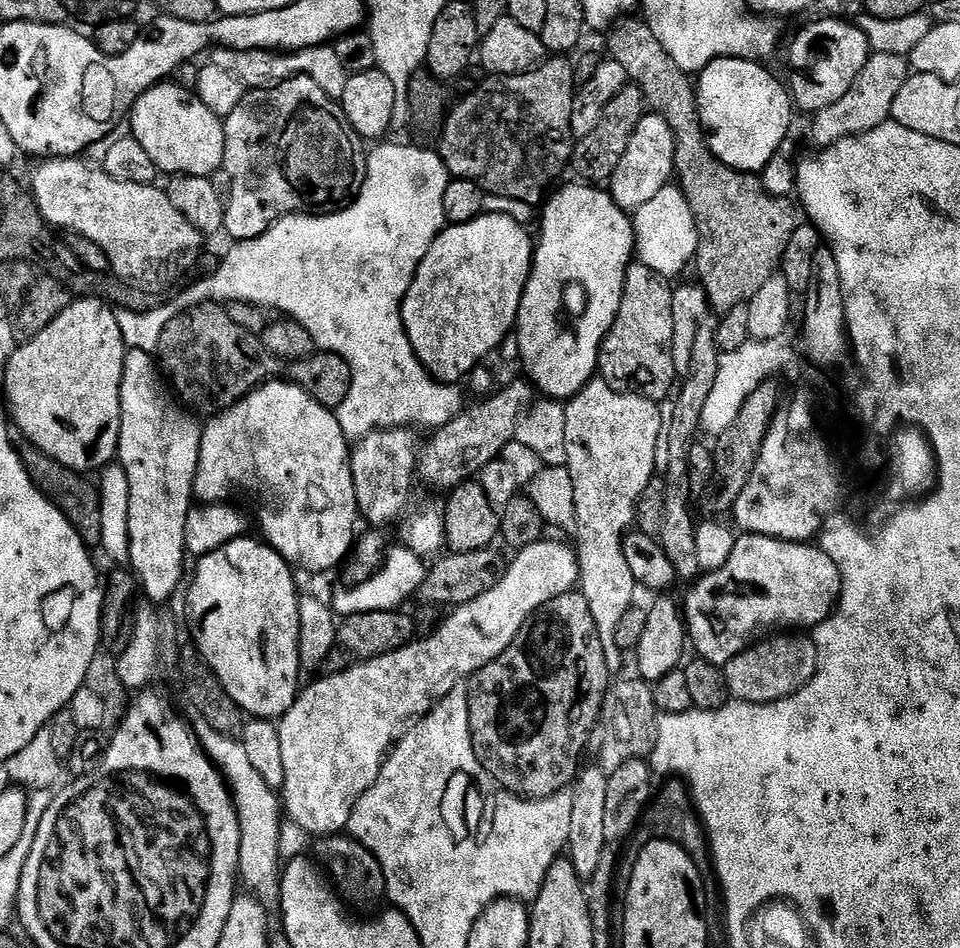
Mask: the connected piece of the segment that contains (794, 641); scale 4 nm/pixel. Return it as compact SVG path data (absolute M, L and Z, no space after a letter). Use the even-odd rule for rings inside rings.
M772 634L761 640L764 640L761 644L753 643L745 652L735 656L730 663L723 665L722 671L726 678L728 694L733 701L746 704L778 702L802 690L802 686L806 686L806 682L814 678L814 670L818 666L818 650L814 646L811 635Z

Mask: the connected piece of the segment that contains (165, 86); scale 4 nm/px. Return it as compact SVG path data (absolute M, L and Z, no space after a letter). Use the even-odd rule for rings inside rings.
M161 82L144 92L136 100L136 107L130 113L130 123L134 139L142 142L142 150L150 154L154 166L161 173L169 172L169 177L179 178L182 176L206 176L211 178L215 172L224 167L224 122L221 117L214 114L196 97L191 87L183 88L173 82Z

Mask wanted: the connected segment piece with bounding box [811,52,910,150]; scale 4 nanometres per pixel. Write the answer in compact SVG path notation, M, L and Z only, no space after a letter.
M872 52L866 66L862 66L862 74L858 74L854 86L850 86L850 90L846 90L846 94L842 94L842 98L838 98L834 106L826 106L811 117L812 140L817 144L817 149L823 150L839 140L861 136L889 123L894 98L898 98L898 90L902 90L909 79L910 65L905 57Z

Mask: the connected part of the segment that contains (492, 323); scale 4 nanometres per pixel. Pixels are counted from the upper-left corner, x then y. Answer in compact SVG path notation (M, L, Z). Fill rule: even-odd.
M484 212L478 218L474 218L465 224L453 224L445 227L443 232L439 232L412 279L410 290L404 296L404 304L400 307L402 322L404 323L404 332L410 338L410 346L414 346L414 354L422 362L425 370L434 377L435 380L441 380L444 384L459 385L460 380L467 381L472 375L472 371L481 367L485 363L484 359L488 355L495 353L500 344L507 336L513 335L516 319L522 306L522 294L528 285L528 279L532 273L532 262L534 259L534 240L528 237L529 229L523 224L514 222L512 218L506 218L504 214L494 214L493 212Z

